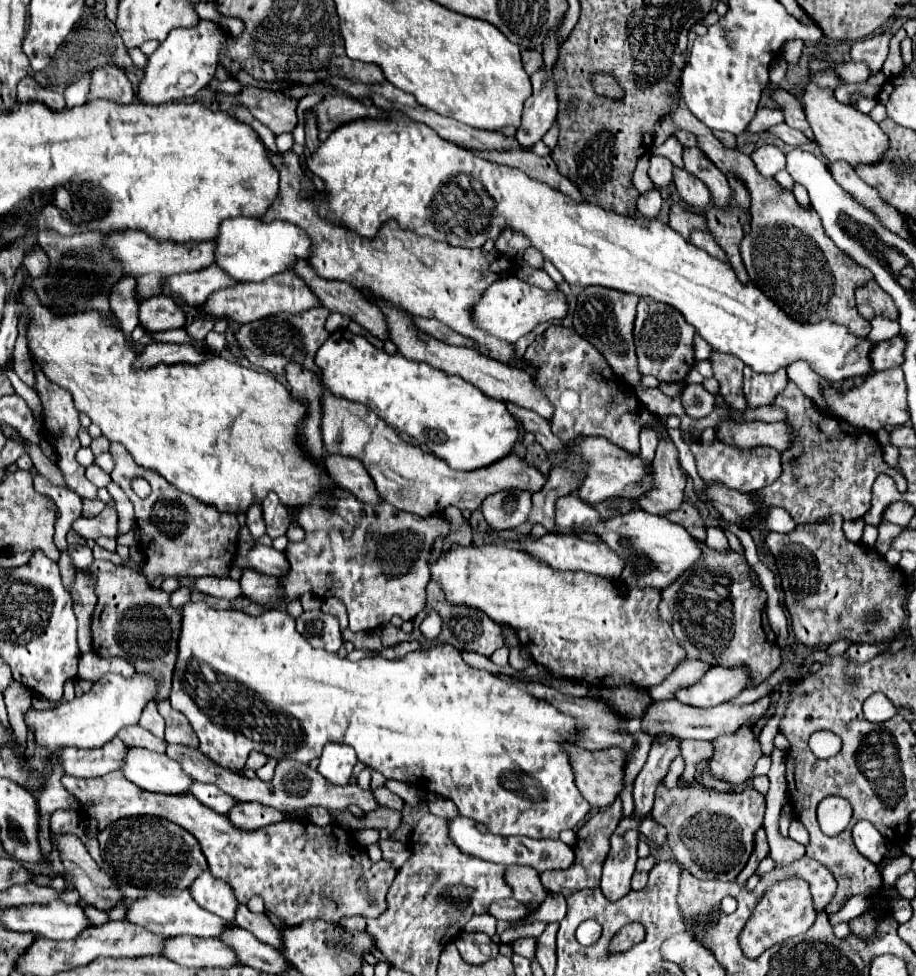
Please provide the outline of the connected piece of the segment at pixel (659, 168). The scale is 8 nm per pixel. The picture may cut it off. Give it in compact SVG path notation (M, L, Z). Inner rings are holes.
M652 155L650 157L650 169L648 169L648 177L652 179L652 183L656 187L666 187L672 181L672 169L674 165L662 157L662 155Z

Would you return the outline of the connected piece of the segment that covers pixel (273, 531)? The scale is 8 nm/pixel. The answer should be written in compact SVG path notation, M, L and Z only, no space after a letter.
M270 493L262 503L262 515L266 523L266 533L270 539L276 539L280 535L286 535L286 529L290 525L288 509L278 501L274 493Z

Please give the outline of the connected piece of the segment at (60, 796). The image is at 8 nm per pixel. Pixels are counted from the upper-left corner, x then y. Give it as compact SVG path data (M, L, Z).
M61 765L52 768L51 775L45 788L40 794L38 805L40 809L40 846L45 855L52 849L50 842L50 818L54 811L59 809L79 811L80 802L64 788L61 779L64 776Z

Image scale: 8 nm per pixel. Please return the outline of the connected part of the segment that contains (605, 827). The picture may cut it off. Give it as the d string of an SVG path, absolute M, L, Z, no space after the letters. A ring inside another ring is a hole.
M616 799L610 807L606 807L604 811L598 811L594 817L590 817L584 827L578 829L578 841L574 847L576 853L576 863L574 867L570 867L568 871L546 871L540 875L542 885L550 891L550 893L562 893L564 897L580 891L580 889L596 889L600 887L602 874L602 865L608 857L610 851L610 837L614 833L618 823L622 818L622 803L620 799Z

